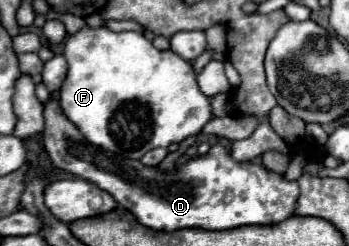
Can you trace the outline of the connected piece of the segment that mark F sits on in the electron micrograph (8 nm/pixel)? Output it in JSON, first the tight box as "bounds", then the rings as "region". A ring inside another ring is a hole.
{"bounds":[59,25,213,159],"region":[[[85,25],[67,37],[63,57],[69,63],[69,73],[59,89],[59,107],[85,139],[97,147],[105,147],[129,159],[141,159],[153,147],[169,147],[169,143],[181,143],[185,137],[197,135],[203,125],[213,119],[211,99],[199,91],[191,63],[171,49],[155,49],[153,43],[137,31],[115,33],[107,27],[93,29]]]}

